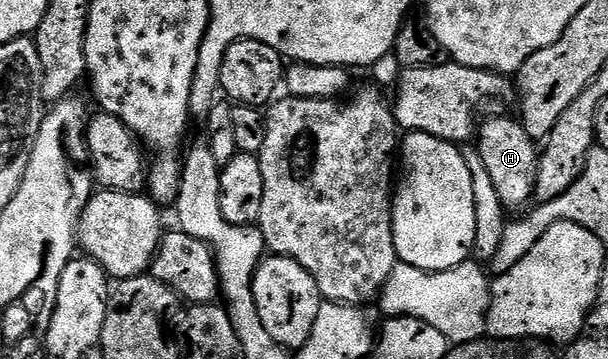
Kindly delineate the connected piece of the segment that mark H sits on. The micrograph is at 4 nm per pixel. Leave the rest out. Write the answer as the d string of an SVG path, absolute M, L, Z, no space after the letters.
M514 116L511 117L487 117L484 121L482 118L477 129L477 146L481 160L493 181L493 191L497 191L497 195L500 196L500 203L507 211L519 209L527 200L532 200L535 192L535 180L539 178L539 159L541 156L536 142L532 141L522 124Z

